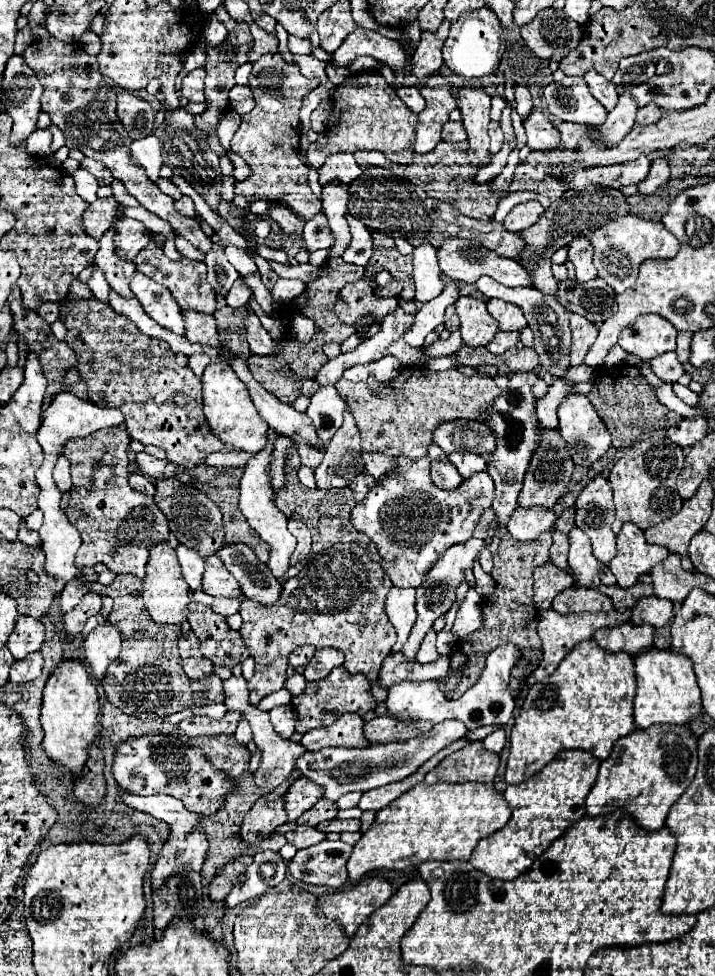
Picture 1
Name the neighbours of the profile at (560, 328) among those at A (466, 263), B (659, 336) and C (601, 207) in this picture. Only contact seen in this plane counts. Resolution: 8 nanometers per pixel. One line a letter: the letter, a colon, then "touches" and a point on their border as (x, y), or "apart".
A: touches (500, 282)
B: apart
C: touches (542, 291)

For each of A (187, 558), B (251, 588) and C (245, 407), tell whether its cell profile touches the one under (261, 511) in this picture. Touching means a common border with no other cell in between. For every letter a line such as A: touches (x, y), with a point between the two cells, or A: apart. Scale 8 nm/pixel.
A: apart
B: touches (271, 571)
C: touches (265, 445)

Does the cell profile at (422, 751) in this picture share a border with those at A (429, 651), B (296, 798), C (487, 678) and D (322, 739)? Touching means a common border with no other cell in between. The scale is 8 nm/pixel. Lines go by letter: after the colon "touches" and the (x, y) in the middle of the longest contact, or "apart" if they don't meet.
A: apart
B: touches (316, 783)
C: touches (459, 721)
D: touches (339, 746)

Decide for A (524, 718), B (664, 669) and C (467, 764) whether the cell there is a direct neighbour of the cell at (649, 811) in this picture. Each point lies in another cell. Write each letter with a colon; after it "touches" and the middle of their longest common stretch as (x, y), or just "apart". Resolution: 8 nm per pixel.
A: touches (616, 740)
B: touches (664, 723)
C: apart

